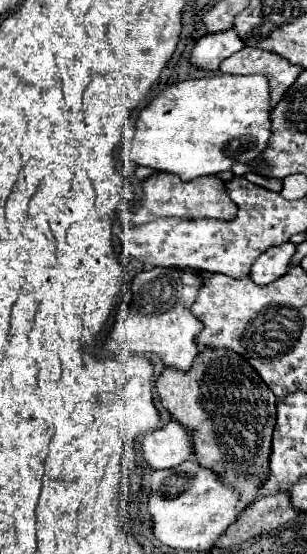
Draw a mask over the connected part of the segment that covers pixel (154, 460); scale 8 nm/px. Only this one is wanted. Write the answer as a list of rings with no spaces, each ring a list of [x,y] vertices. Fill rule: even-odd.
[[[169,421],[165,427],[145,435],[141,447],[151,469],[177,467],[193,457],[193,431],[177,421]]]

